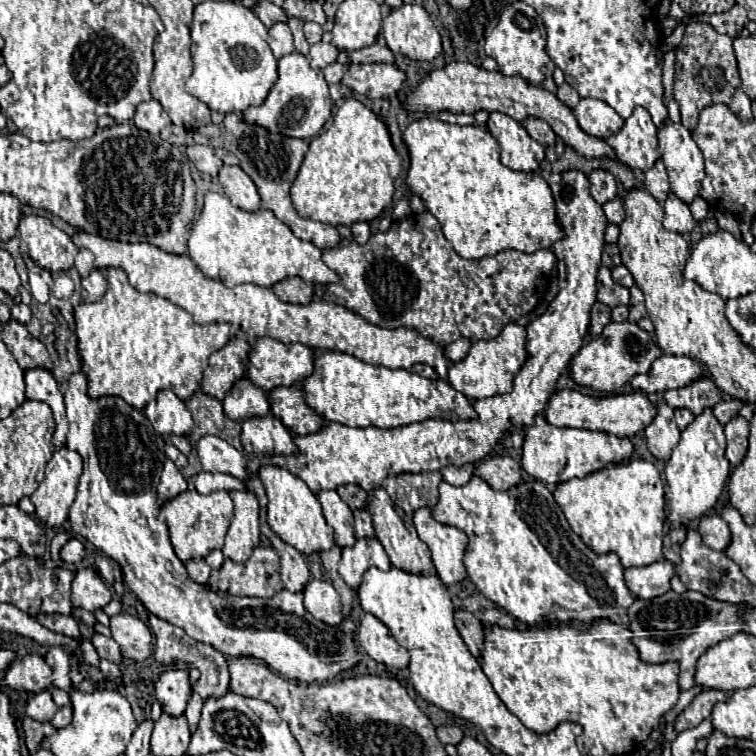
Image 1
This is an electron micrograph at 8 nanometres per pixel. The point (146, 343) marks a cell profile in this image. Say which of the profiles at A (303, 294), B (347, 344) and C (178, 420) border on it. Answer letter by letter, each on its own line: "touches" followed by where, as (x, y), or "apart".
A: apart
B: touches (171, 301)
C: touches (165, 389)

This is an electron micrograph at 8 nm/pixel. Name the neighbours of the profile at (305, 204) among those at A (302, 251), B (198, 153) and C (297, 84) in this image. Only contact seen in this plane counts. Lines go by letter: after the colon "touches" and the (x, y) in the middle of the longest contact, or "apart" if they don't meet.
A: apart
B: apart
C: touches (325, 126)

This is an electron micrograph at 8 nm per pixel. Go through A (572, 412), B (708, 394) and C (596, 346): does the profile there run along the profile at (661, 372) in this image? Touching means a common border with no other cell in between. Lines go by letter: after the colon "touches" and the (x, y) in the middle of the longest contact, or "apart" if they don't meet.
A: touches (643, 392)
B: touches (683, 386)
C: touches (646, 371)

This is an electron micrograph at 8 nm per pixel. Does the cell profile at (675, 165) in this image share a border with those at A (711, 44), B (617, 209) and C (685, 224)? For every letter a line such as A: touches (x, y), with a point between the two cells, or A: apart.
A: touches (685, 126)
B: apart
C: touches (679, 197)

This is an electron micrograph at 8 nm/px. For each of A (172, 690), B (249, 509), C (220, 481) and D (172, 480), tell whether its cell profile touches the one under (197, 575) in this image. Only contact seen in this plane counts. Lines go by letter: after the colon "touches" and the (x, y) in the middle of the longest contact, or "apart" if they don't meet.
A: apart
B: touches (231, 520)
C: touches (207, 493)
D: touches (174, 495)

